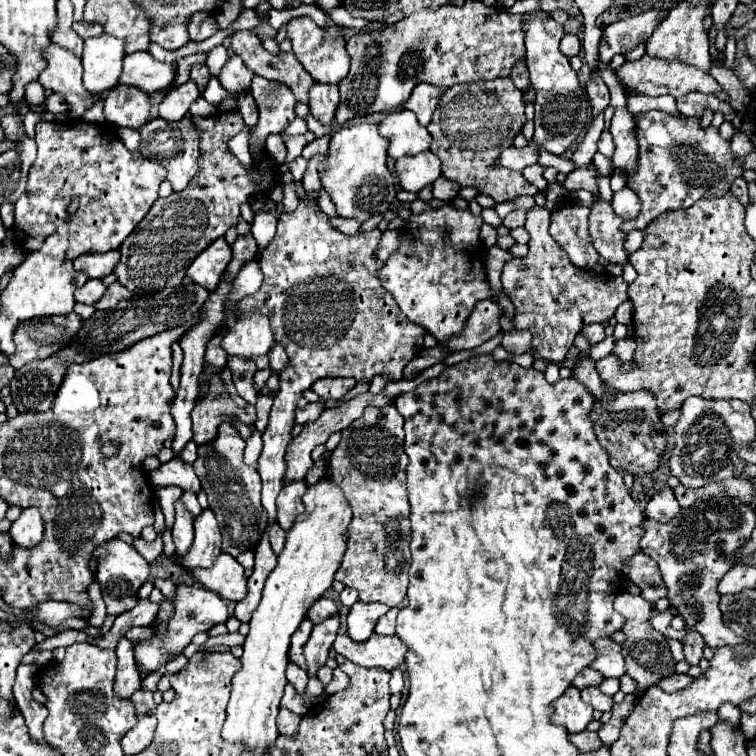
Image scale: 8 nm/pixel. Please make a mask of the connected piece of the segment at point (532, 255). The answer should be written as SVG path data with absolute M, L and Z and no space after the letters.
M546 207L526 209L524 229L530 233L528 255L512 259L502 271L502 289L516 305L516 329L528 329L536 335L538 357L550 363L562 363L574 337L586 323L608 321L620 303L628 301L628 283L610 273L594 273L574 267L548 233L550 211Z

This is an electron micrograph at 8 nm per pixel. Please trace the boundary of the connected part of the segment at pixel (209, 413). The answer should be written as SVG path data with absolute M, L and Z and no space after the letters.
M220 373L216 377L204 377L200 375L200 383L208 383L208 397L200 397L192 409L192 423L194 423L194 443L198 445L208 445L216 439L218 427L228 421L234 425L234 421L240 421L248 427L254 427L256 423L256 411L254 405L238 407L228 389L226 383L222 381Z

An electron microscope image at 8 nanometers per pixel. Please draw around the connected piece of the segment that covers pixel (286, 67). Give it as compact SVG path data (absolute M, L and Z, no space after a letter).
M236 31L232 35L232 49L256 75L282 81L292 89L300 103L308 103L308 91L312 89L314 81L312 77L308 77L306 69L296 61L292 51L280 51L276 55L268 53L252 31Z

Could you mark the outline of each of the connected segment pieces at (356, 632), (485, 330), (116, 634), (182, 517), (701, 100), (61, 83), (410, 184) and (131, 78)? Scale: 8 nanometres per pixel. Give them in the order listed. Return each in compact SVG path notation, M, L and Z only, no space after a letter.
M354 603L350 607L348 613L348 637L352 637L352 641L360 643L366 641L372 633L374 633L374 625L378 621L380 615L384 615L390 607L380 605L380 603Z
M492 299L478 301L462 335L444 343L444 347L448 347L450 351L460 351L460 349L474 349L474 347L486 343L496 333L500 333L502 313L504 313L504 307L500 303L496 303Z
M140 599L138 605L122 615L116 617L112 629L108 633L102 635L100 641L96 641L96 645L100 645L102 649L112 649L116 647L118 639L124 637L124 633L134 627L134 625L150 625L156 619L158 613L158 603L152 603L150 599Z
M178 499L176 501L176 521L174 521L174 527L172 527L172 537L174 537L176 557L178 557L180 567L182 567L182 557L188 553L188 549L192 547L192 541L194 541L192 521L194 521L194 515L188 513Z
M690 91L686 95L676 97L676 107L684 117L690 117L690 119L696 119L696 121L702 119L704 109L720 111L726 121L732 121L734 115L736 115L736 111L730 107L728 101L720 101L714 95L706 95L706 93L700 93L700 91Z
M48 45L44 49L44 57L48 61L46 69L40 73L38 81L62 95L68 103L68 115L72 119L80 119L94 103L100 101L98 95L88 93L82 85L82 65L80 59L64 47Z
M430 151L414 157L402 157L400 161L396 161L396 173L404 191L418 193L442 175L440 159Z
M138 51L124 57L124 69L120 75L122 85L134 85L144 93L160 93L172 87L176 79L176 61L162 63L156 61L150 53Z

